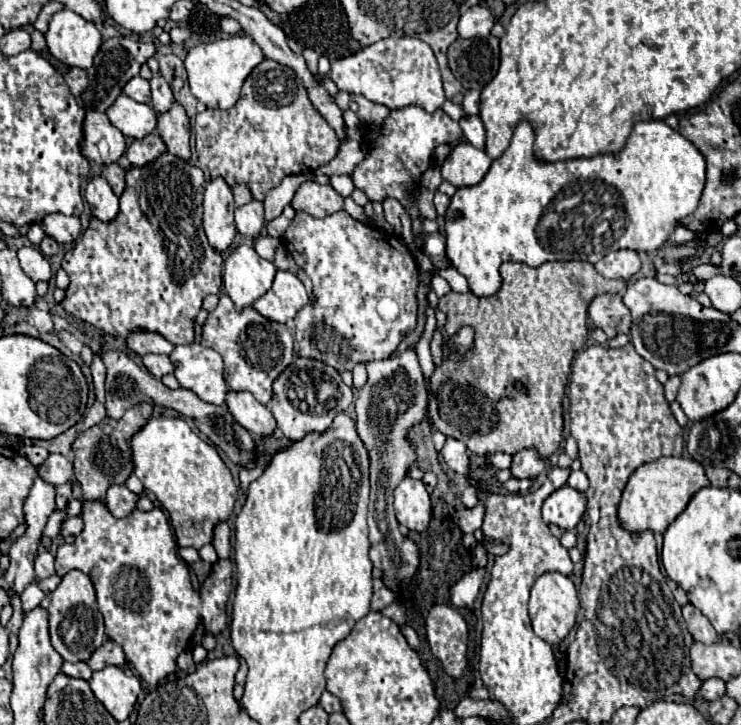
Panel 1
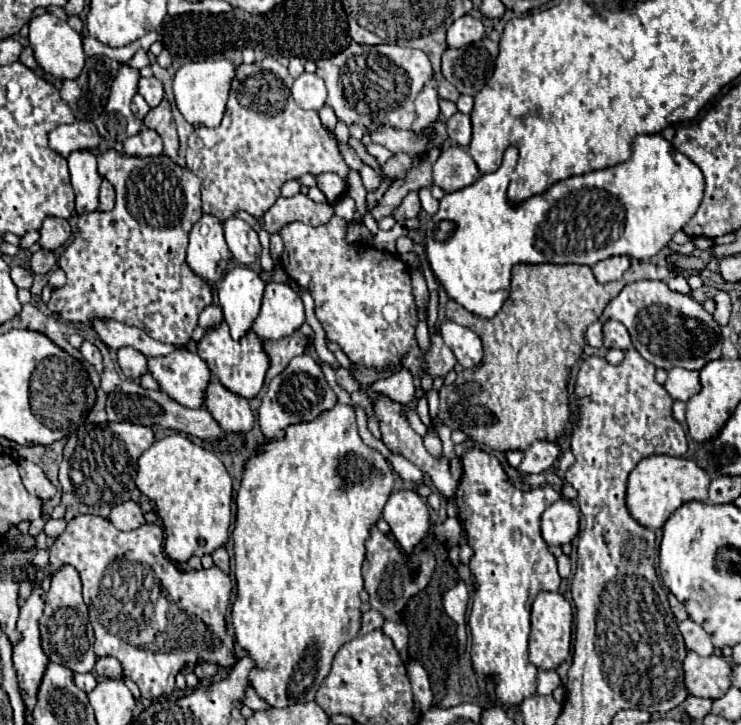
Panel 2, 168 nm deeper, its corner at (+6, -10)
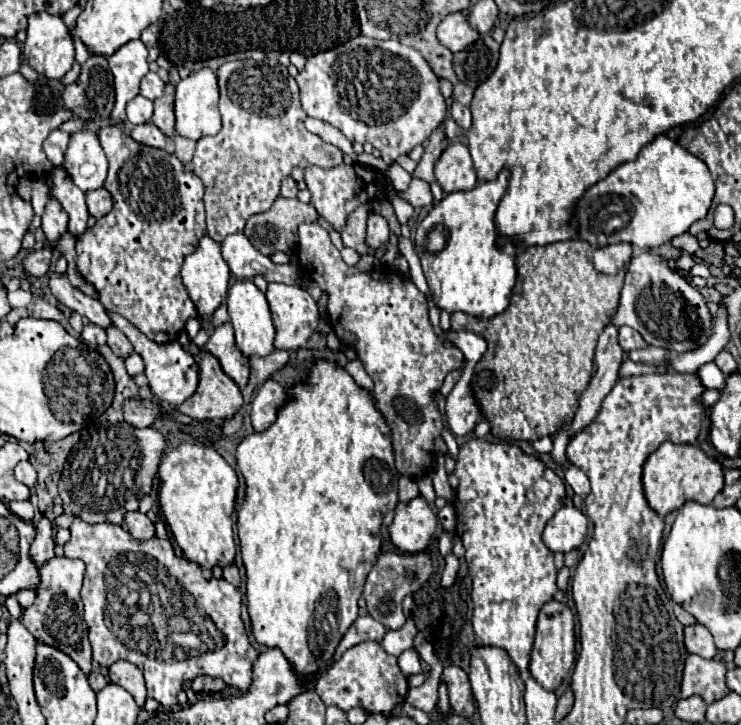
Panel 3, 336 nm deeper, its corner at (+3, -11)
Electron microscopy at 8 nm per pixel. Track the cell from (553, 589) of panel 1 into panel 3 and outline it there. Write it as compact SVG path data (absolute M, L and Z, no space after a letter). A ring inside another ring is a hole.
M549 600L541 608L537 618L537 634L531 652L529 672L545 690L555 690L569 674L573 664L575 664L575 616L567 604Z

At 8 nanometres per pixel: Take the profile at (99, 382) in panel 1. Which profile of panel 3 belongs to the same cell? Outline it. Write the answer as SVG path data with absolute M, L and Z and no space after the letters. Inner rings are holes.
M85 324L81 336L83 336L83 342L85 342L87 346L91 346L91 348L101 346L101 344L107 344L107 334L105 334L105 330L103 330L103 328L97 328L95 324Z

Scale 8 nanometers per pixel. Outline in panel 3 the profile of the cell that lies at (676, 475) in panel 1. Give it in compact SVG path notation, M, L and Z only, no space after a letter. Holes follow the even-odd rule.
M663 442L647 458L643 466L643 492L649 506L659 516L667 516L669 512L681 508L687 500L711 504L721 488L723 488L723 466L717 460L707 458L705 452L693 444Z

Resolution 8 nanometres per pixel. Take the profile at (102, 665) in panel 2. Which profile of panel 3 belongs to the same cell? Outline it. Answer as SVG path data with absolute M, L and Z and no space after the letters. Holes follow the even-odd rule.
M119 660L119 662L111 664L109 666L109 680L113 684L123 686L135 698L135 702L143 708L145 698L147 698L147 692L145 692L143 674L141 674L141 670L135 664L131 664L127 660Z

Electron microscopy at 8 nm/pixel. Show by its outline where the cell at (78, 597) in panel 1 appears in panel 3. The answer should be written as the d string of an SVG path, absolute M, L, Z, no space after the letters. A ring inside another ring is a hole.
M53 558L45 568L41 568L41 588L37 592L35 602L23 612L25 628L35 636L37 642L53 646L65 652L71 660L88 676L91 672L93 650L89 642L89 628L83 618L83 602L81 602L81 584L85 576L85 564L81 560L71 558Z

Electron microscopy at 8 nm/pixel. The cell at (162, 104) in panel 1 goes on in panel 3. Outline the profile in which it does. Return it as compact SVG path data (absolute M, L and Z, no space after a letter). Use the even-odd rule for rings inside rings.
M149 72L143 80L141 80L141 96L149 98L149 100L157 100L163 96L163 88L165 84L161 82L161 78L155 72Z

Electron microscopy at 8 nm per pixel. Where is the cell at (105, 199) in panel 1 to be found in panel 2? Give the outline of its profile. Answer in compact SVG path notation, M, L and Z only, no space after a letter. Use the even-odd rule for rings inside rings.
M72 151L68 157L68 169L76 193L76 213L96 211L102 181L96 169L96 155L92 151Z

